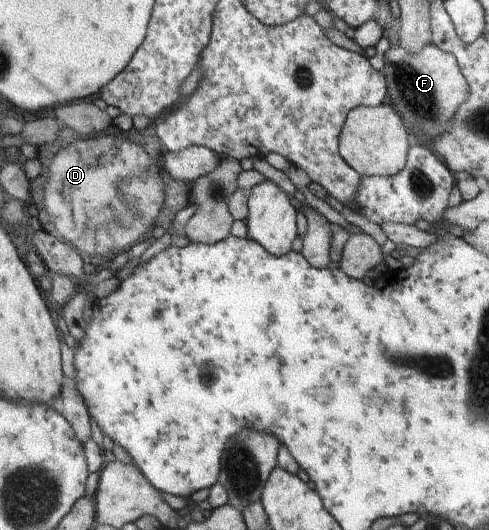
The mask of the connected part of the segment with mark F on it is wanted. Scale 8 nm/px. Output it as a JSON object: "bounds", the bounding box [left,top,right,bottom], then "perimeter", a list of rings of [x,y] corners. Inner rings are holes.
{"bounds":[381,43,469,141],"perimeter":[[[430,43],[417,54],[406,53],[400,47],[390,45],[382,59],[381,72],[387,87],[387,102],[400,116],[406,129],[416,128],[422,141],[435,140],[447,128],[456,108],[469,94],[454,56]]]}

